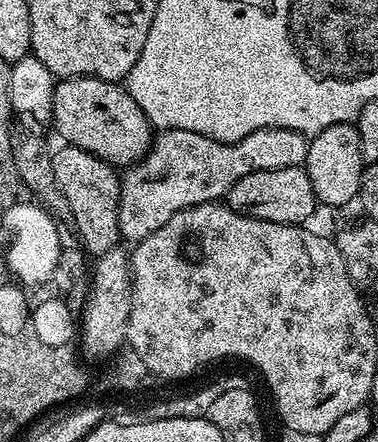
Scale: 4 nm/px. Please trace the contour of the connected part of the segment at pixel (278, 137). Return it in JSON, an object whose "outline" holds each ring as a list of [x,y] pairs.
{"outline":[[[266,127],[257,133],[249,133],[236,143],[213,141],[213,137],[205,137],[201,133],[189,133],[189,129],[173,129],[159,131],[152,138],[151,148],[137,163],[122,172],[119,184],[119,234],[124,240],[138,241],[149,237],[149,233],[157,233],[173,213],[186,207],[219,201],[226,196],[237,181],[249,177],[249,173],[257,173],[265,169],[285,169],[286,167],[303,167],[307,161],[308,136],[297,133],[293,129]]]}

